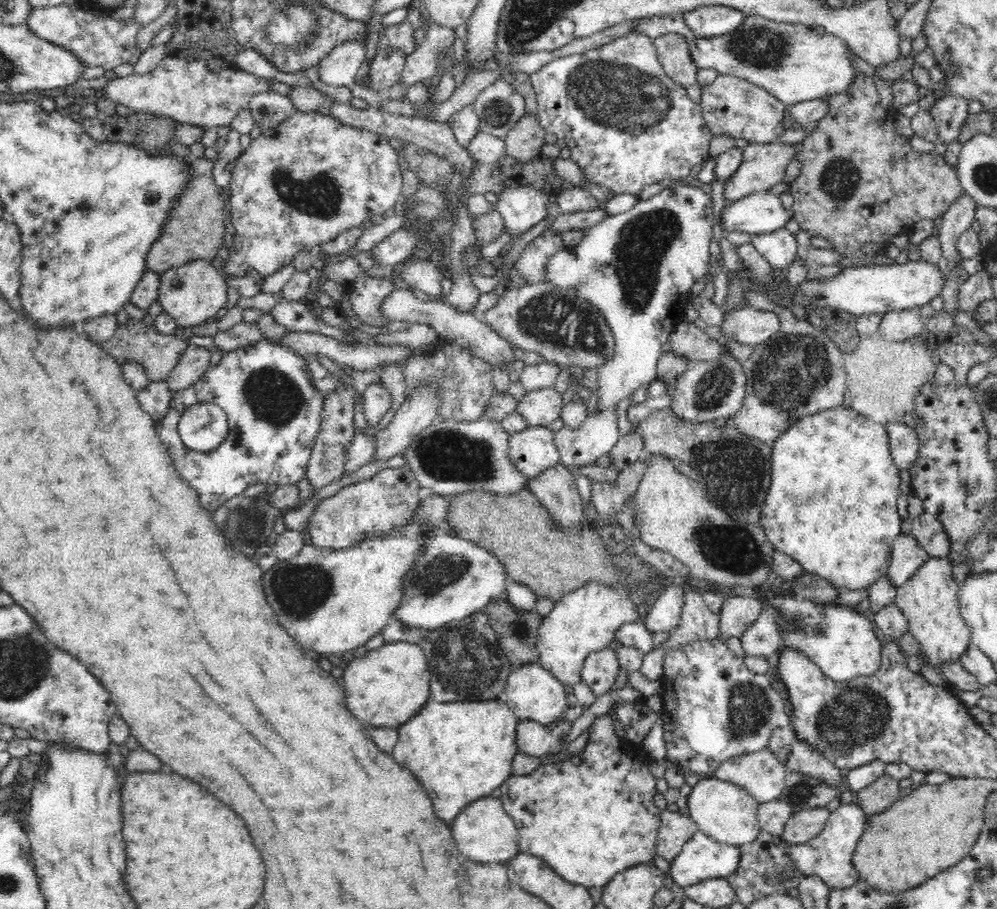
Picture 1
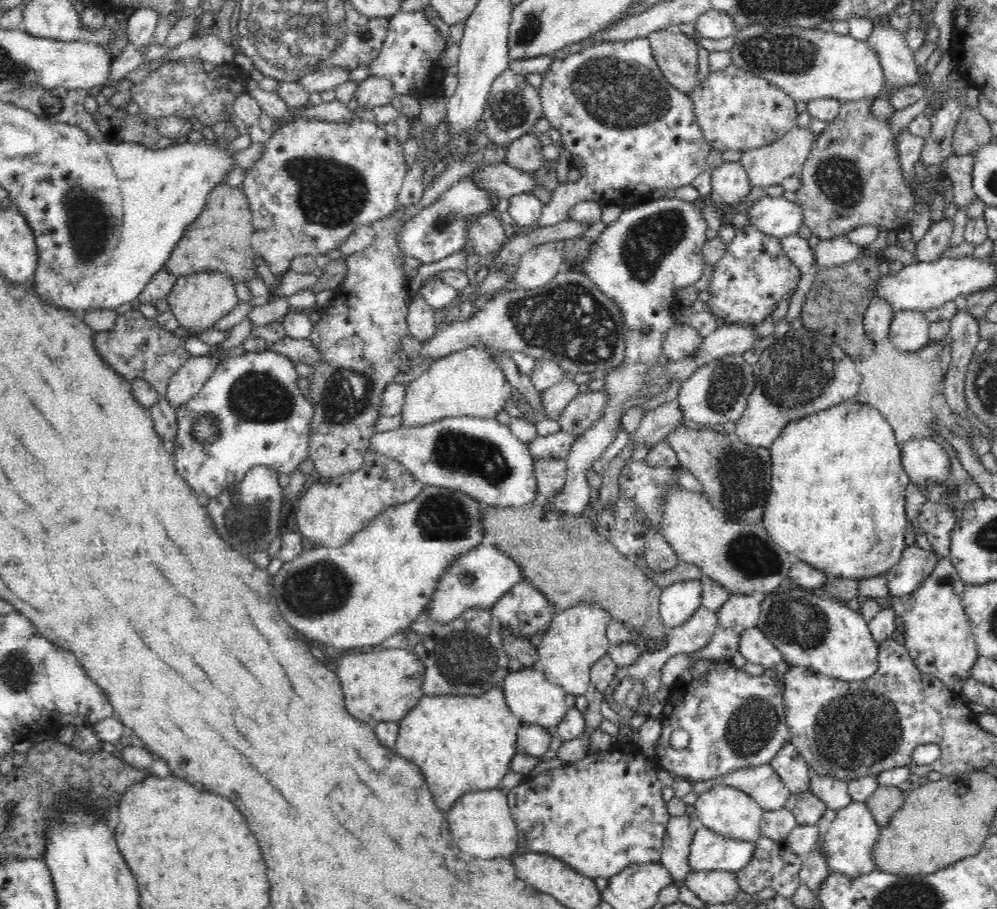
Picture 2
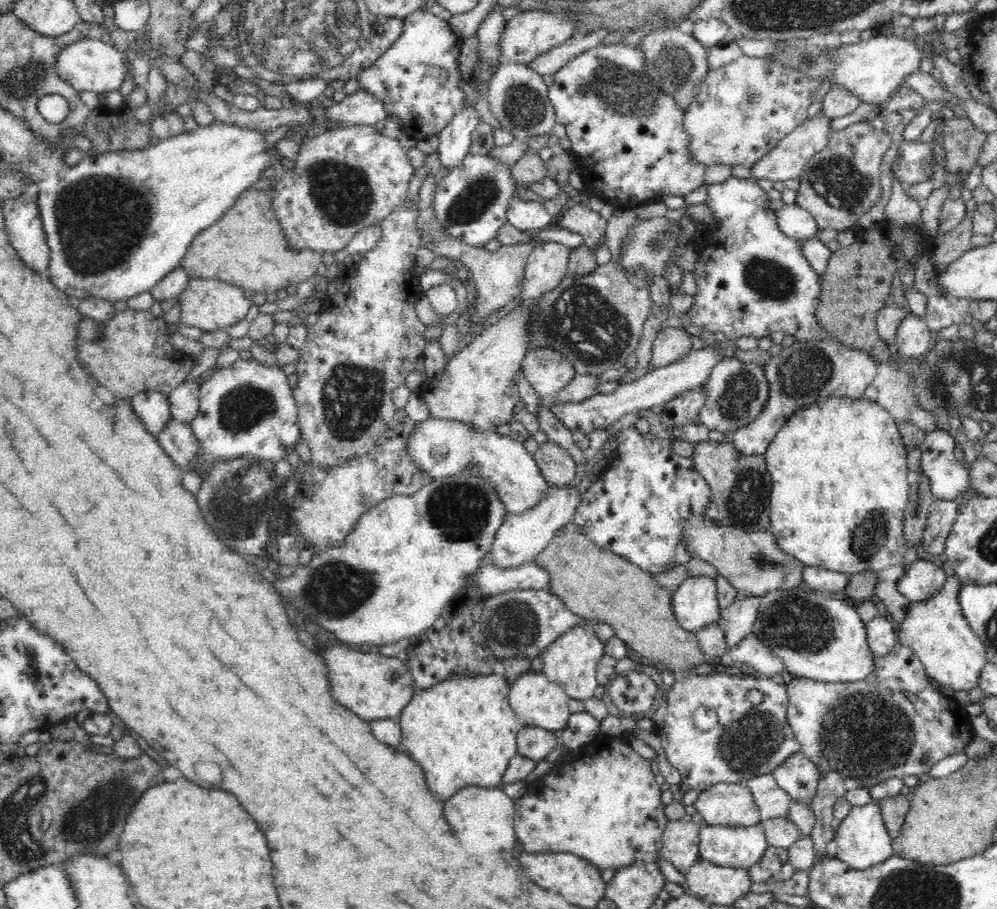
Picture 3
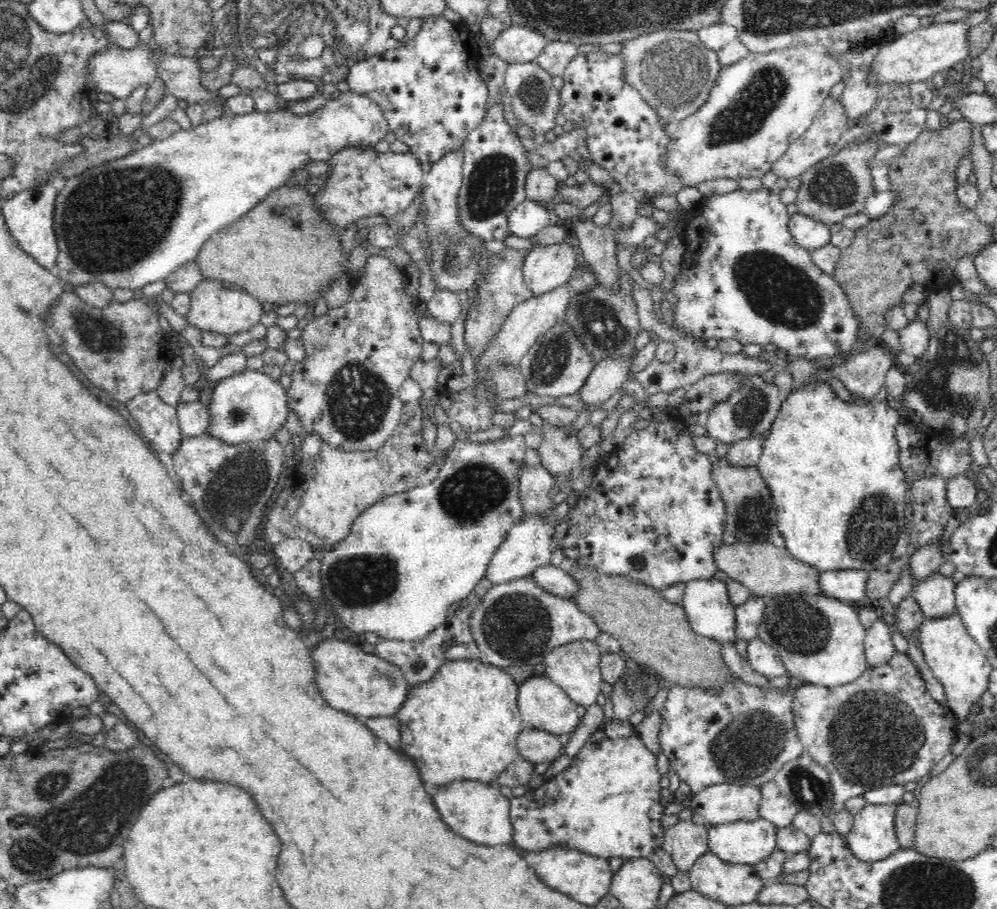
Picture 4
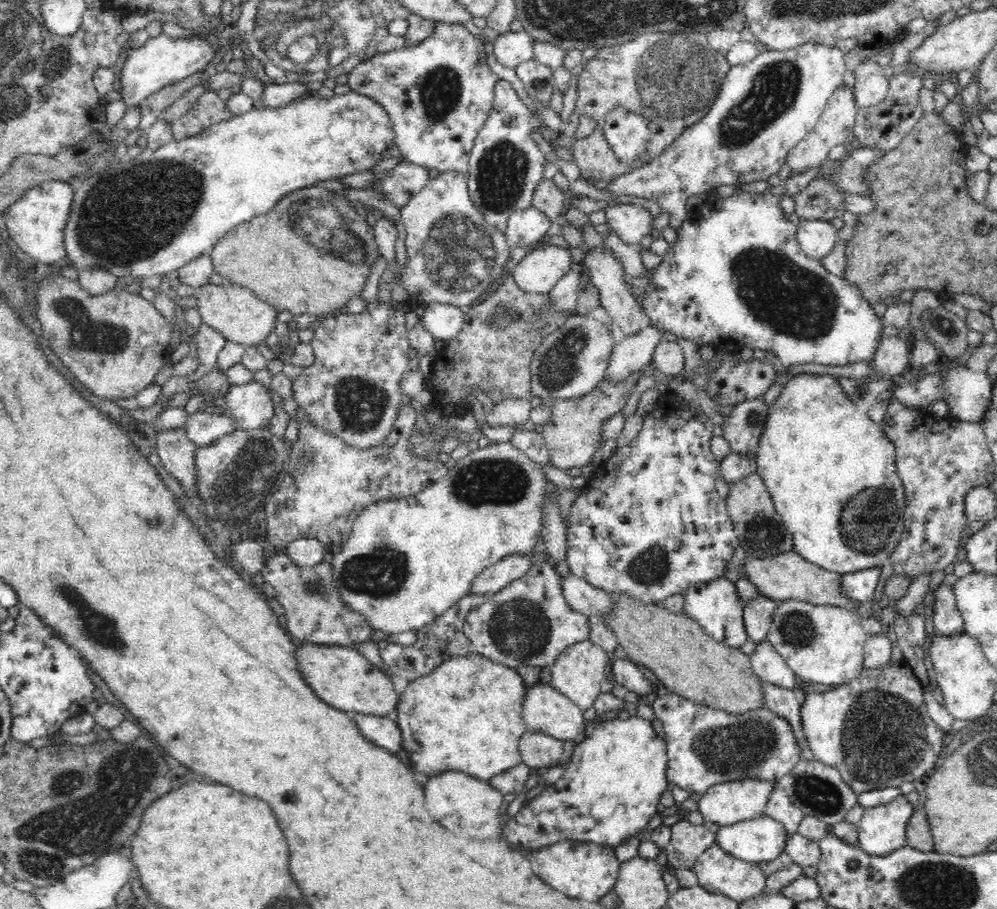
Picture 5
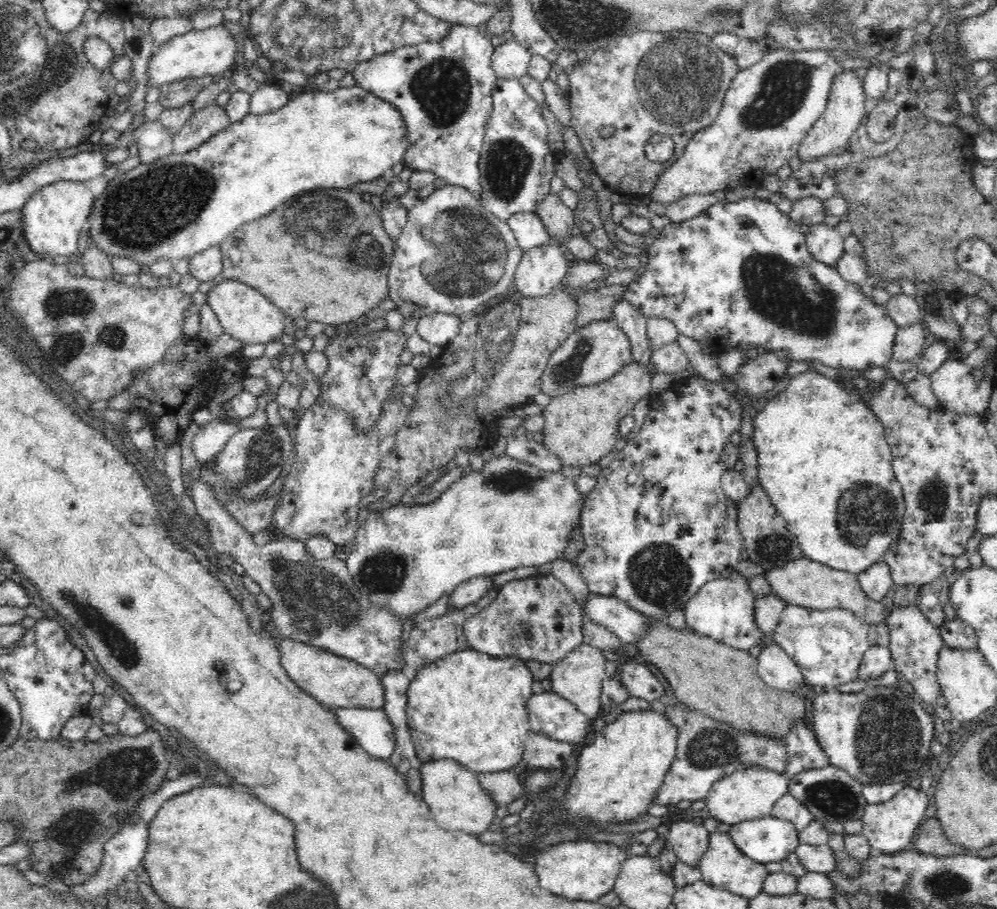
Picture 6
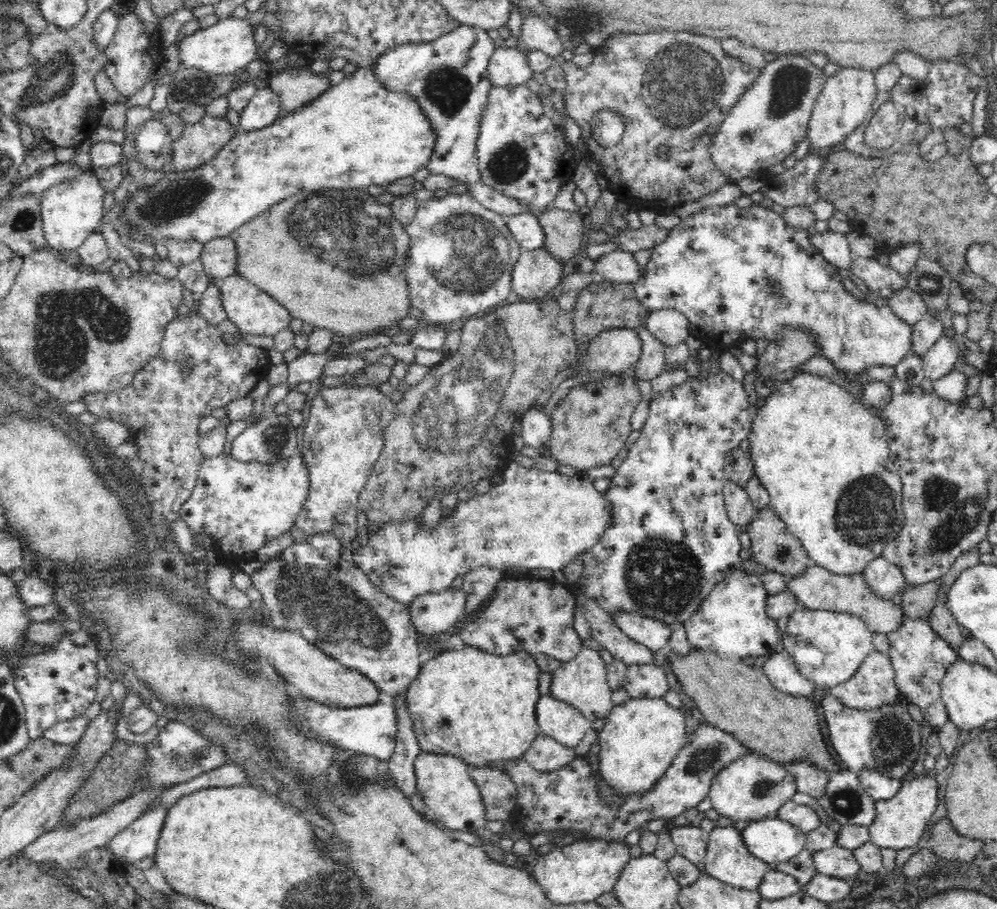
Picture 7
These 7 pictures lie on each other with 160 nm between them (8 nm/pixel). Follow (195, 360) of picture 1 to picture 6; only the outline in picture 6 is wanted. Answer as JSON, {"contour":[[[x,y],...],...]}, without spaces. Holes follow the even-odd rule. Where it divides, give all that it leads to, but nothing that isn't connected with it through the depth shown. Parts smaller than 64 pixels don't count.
{"contour":[[[216,421],[200,426],[192,442],[193,452],[198,462],[201,465],[214,462],[229,438],[232,438],[232,435],[240,428],[239,421],[228,423]]]}

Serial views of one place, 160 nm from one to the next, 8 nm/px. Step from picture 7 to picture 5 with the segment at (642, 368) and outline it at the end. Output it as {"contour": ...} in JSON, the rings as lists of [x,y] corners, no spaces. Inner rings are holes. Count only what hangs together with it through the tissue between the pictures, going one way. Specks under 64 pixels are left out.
{"contour":[[[602,245],[601,250],[589,249],[583,261],[590,272],[593,285],[600,291],[602,306],[607,310],[613,324],[622,331],[624,337],[636,335],[640,330],[650,326],[649,318],[644,314],[637,298],[631,293],[623,265],[608,247]]]}

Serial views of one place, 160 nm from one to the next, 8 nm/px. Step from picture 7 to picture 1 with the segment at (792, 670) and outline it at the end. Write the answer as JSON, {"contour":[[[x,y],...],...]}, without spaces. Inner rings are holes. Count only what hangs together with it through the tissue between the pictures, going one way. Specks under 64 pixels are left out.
{"contour":[[[770,612],[758,618],[740,636],[741,645],[746,655],[768,658],[782,650],[781,634],[776,627],[776,618]]]}

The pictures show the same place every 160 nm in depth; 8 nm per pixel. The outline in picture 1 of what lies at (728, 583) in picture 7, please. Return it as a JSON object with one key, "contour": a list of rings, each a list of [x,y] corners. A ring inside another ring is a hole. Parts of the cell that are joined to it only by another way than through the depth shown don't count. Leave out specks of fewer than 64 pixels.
{"contour":[[[680,584],[666,585],[656,595],[655,606],[646,612],[646,630],[656,637],[663,637],[678,626],[682,610],[686,605],[686,590]]]}

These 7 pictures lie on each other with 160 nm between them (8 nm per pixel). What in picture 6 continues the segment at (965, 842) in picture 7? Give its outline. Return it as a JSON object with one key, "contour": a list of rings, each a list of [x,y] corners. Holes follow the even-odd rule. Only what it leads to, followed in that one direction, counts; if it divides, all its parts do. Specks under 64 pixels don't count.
{"contour":[[[930,814],[917,829],[913,847],[920,852],[936,857],[954,856],[956,854],[971,854],[969,848],[950,841],[944,833],[942,823]]]}

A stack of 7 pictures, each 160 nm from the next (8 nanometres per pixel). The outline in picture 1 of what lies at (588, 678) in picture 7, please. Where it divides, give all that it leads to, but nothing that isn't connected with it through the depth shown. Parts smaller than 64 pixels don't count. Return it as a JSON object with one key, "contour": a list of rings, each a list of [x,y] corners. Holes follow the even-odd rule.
{"contour":[[[590,582],[583,588],[566,594],[539,624],[538,664],[564,686],[576,686],[583,681],[582,672],[588,655],[608,647],[615,639],[615,632],[623,624],[640,620],[636,610],[626,591],[614,591],[597,582]]]}

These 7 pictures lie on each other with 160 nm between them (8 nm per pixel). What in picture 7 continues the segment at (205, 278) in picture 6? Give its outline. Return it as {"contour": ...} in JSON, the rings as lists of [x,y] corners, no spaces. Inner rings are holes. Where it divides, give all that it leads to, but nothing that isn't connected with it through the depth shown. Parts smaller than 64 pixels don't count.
{"contour":[[[232,237],[211,238],[204,243],[200,261],[209,275],[220,280],[236,274],[238,268],[238,247]]]}

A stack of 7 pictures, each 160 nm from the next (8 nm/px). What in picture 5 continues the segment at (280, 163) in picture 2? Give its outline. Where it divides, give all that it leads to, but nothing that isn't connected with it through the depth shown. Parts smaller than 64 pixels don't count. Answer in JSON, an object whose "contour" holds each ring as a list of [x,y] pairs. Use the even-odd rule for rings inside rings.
{"contour":[[[402,160],[369,189],[384,192],[389,200],[402,208],[422,191],[429,180],[427,168]]]}

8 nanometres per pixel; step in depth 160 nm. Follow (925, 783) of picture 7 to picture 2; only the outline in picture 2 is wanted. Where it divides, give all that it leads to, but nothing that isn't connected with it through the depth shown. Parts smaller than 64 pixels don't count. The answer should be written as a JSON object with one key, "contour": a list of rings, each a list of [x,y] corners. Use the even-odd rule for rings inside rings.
{"contour":[[[852,801],[840,810],[824,838],[824,855],[828,859],[830,870],[856,878],[876,870],[877,862],[874,848],[880,840],[881,826],[878,825],[869,806],[864,802]]]}

